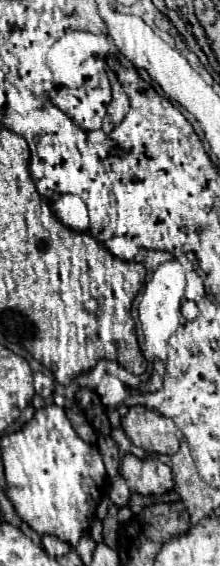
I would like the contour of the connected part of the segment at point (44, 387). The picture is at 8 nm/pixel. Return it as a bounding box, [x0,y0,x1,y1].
[35,372,55,398]

